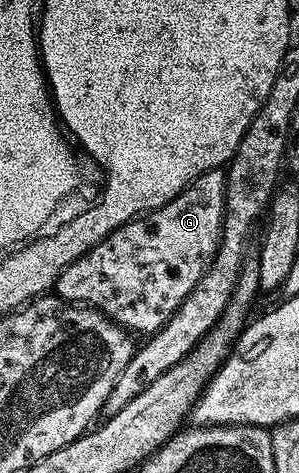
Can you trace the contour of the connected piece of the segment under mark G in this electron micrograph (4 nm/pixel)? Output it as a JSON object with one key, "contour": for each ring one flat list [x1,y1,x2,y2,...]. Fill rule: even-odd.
{"contour":[[221,166,209,169,203,175,196,176,178,196,165,200,161,207,156,208,154,212,138,215,137,219,129,220,123,226,116,228,107,238,98,240,92,246,89,246,93,248,86,247,84,249,86,252,74,264,67,265,65,269,62,267,58,271,55,285,56,295,60,296,62,300,67,300,74,304,96,308,106,318,112,320,114,324,117,324,130,334,136,334,136,332,145,332,144,334,158,332,169,321,171,314,175,314,175,310,179,310,183,298,187,298,187,294,191,294,191,290,195,290,195,286,203,278,207,266,211,266,211,262,215,258,215,250,221,241,223,218,225,217,225,173,226,169]]}

